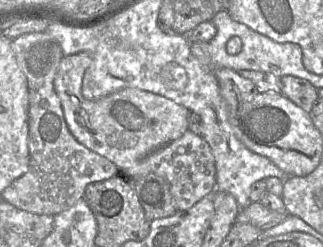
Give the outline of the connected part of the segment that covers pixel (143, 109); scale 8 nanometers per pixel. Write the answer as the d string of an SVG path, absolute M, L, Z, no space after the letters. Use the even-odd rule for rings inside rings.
M87 51L63 57L54 78L54 89L58 95L64 119L73 137L87 149L107 158L118 169L129 169L151 152L180 138L188 130L190 111L174 101L148 91L124 88L98 100L87 100L81 93L85 70L91 65L93 54Z

